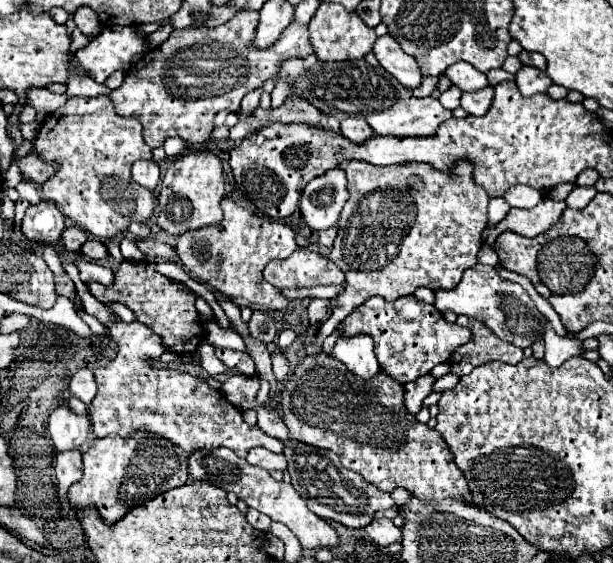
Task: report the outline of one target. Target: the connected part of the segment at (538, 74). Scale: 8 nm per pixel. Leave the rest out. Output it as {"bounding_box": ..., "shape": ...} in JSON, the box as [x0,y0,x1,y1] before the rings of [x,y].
{"bounding_box":[516,66,552,96],"shape":[[[522,66],[516,72],[516,86],[522,96],[534,96],[538,92],[546,92],[552,80],[546,76],[546,72],[534,68],[534,66]]]}

